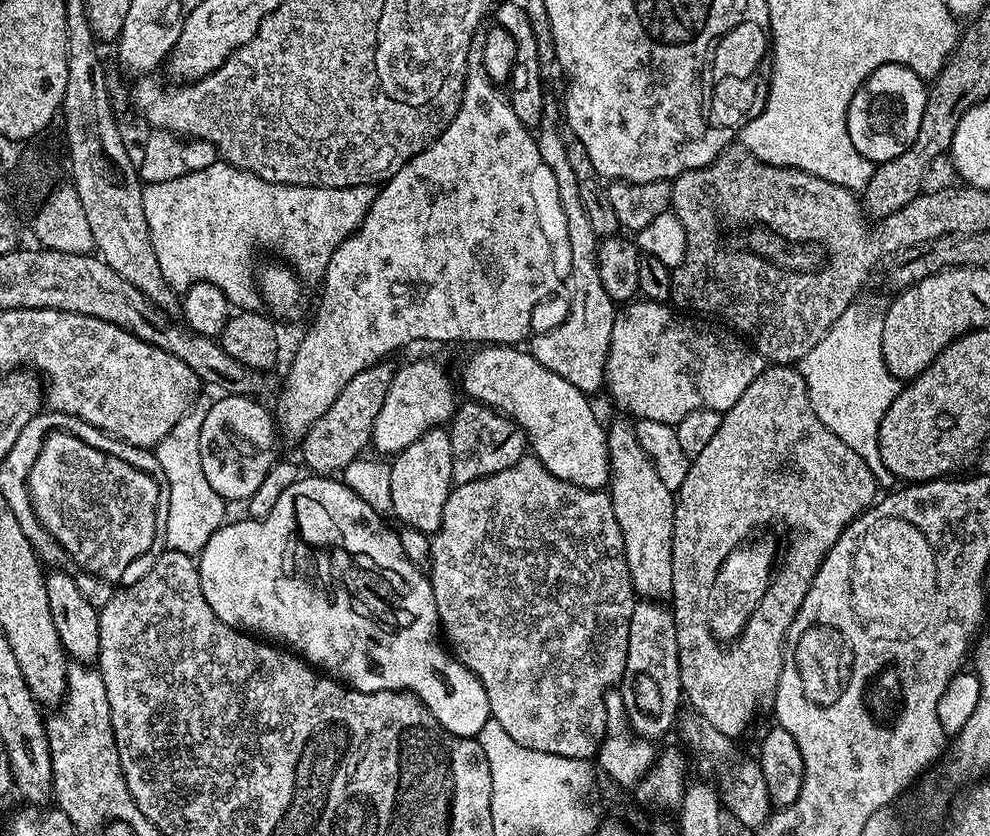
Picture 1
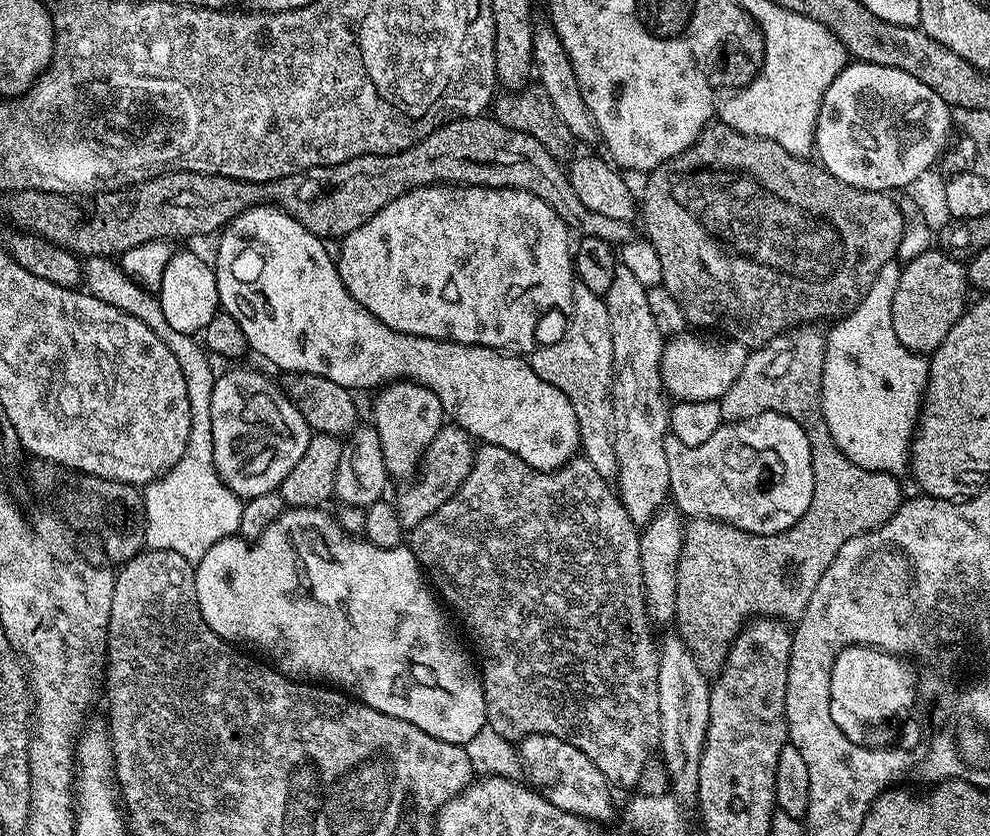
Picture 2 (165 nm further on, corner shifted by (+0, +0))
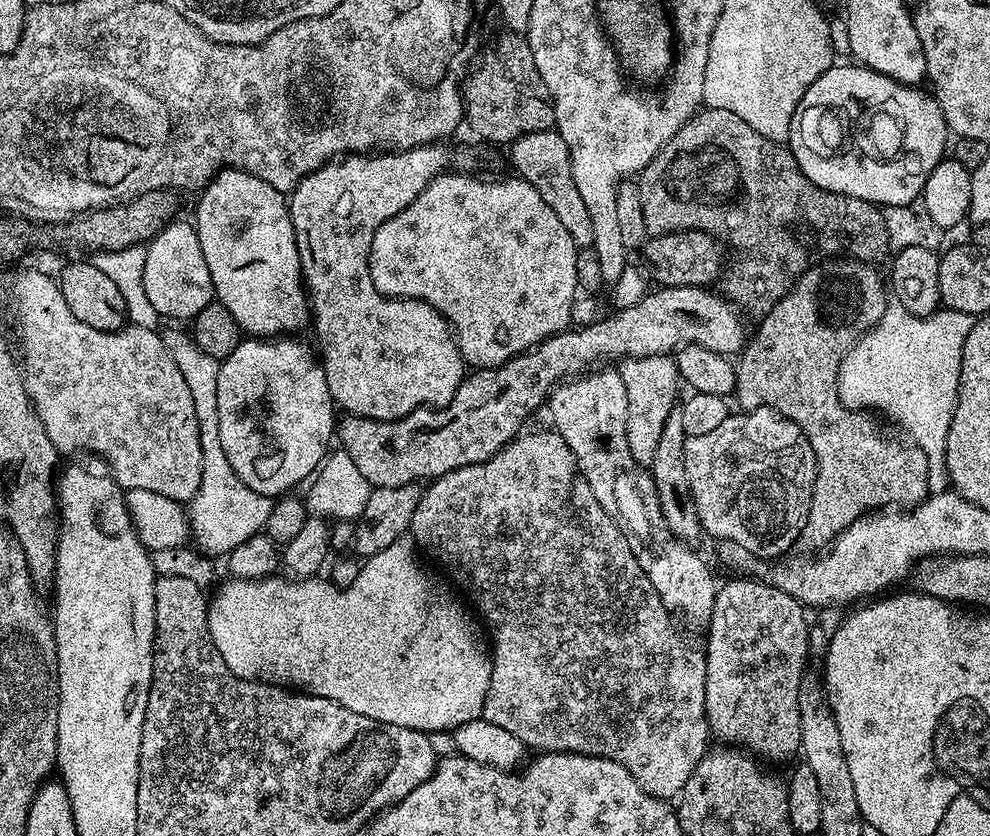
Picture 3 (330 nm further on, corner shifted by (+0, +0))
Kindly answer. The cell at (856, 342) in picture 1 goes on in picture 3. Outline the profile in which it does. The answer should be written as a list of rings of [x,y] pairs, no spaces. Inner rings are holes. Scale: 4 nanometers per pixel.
[[[895,298],[889,299],[884,306],[884,313],[882,314],[880,321],[870,329],[869,332],[865,332],[853,348],[848,350],[848,353],[842,358],[840,363],[840,369],[838,370],[838,378],[836,379],[836,389],[840,395],[840,400],[843,402],[845,408],[854,408],[857,410],[873,410],[877,408],[884,416],[889,416],[896,424],[901,424],[906,431],[912,432],[910,435],[911,443],[916,444],[921,448],[926,455],[928,455],[928,470],[929,473],[934,474],[934,480],[944,486],[948,484],[948,471],[944,465],[944,451],[946,450],[946,438],[950,434],[950,422],[952,421],[952,415],[954,414],[954,406],[956,405],[956,391],[960,389],[960,367],[962,366],[962,350],[964,349],[964,343],[966,338],[970,334],[974,323],[974,316],[970,313],[960,313],[949,310],[937,310],[932,313],[931,316],[915,316],[910,314],[910,310],[906,310],[906,306],[902,306],[902,302],[898,302]]]

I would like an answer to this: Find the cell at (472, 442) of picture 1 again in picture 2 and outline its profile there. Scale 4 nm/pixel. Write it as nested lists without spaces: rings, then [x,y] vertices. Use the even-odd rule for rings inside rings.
[[[446,422],[440,427],[438,434],[434,434],[434,442],[430,442],[426,450],[418,470],[418,479],[408,486],[413,488],[406,489],[400,496],[400,502],[398,501],[400,520],[405,529],[415,528],[440,506],[450,502],[454,494],[458,494],[458,490],[470,474],[473,462],[476,461],[476,450],[477,445],[474,443],[473,436],[466,430],[462,430],[462,426]]]

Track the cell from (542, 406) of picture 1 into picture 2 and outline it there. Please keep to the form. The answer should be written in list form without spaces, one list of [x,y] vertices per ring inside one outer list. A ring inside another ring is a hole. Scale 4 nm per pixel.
[[[265,206],[246,210],[227,224],[219,233],[218,239],[220,239],[220,245],[216,248],[216,260],[214,259],[214,278],[218,282],[218,298],[221,309],[232,315],[234,322],[238,322],[238,326],[242,326],[242,332],[246,334],[248,339],[249,349],[253,353],[257,352],[262,359],[269,360],[274,367],[281,368],[281,373],[309,372],[310,374],[318,374],[322,378],[330,378],[330,382],[338,382],[338,386],[349,390],[376,387],[379,389],[385,382],[408,381],[413,384],[421,384],[434,394],[438,394],[438,402],[442,402],[444,415],[451,423],[462,426],[462,430],[469,432],[477,441],[497,444],[510,450],[510,454],[522,458],[522,462],[526,462],[538,470],[554,472],[557,468],[564,467],[569,460],[577,455],[580,447],[578,418],[574,418],[574,406],[570,406],[570,398],[566,398],[566,394],[562,394],[562,390],[558,390],[558,386],[550,386],[550,382],[542,382],[542,378],[538,378],[538,374],[534,374],[534,370],[528,365],[527,359],[523,355],[513,354],[511,351],[499,348],[483,348],[477,344],[459,344],[453,340],[408,336],[398,328],[386,326],[373,312],[366,310],[366,306],[362,306],[356,301],[350,294],[350,290],[346,290],[340,277],[337,261],[334,259],[333,253],[331,256],[327,246],[324,245],[327,243],[310,230],[306,230],[306,226],[302,226],[302,222],[298,222],[282,209]]]

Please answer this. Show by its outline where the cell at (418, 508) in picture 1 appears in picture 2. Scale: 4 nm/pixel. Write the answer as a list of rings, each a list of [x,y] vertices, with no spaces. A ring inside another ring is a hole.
[[[411,382],[389,383],[380,394],[372,408],[372,416],[382,442],[384,469],[393,481],[411,481],[417,475],[430,442],[434,442],[434,434],[446,423],[442,402],[438,402],[438,394],[426,386]]]

